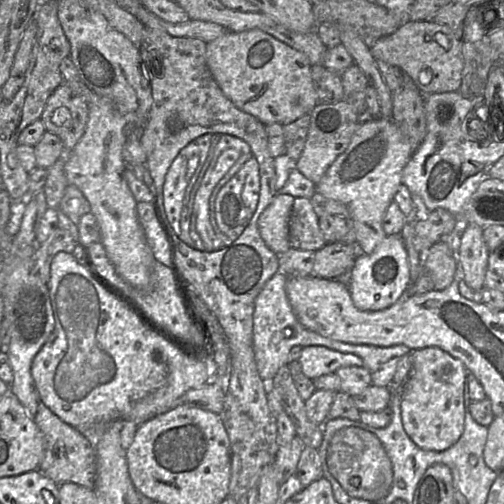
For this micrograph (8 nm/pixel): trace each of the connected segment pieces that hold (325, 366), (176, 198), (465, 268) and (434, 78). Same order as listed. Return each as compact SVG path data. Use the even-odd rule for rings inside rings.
M324 346L303 347L301 356L296 359L302 372L311 380L324 375L335 373L341 367L363 367L360 357L351 353L342 353Z
M145 27L144 36L139 46L141 56L141 75L144 81L148 81L152 92L152 106L148 120L144 125L141 137L147 161L147 167L156 190L155 207L170 240L171 248L174 251L177 268L187 285L214 313L228 339L231 350L232 369L227 382L227 391L222 411L218 414L227 432L230 441L231 470L229 482L229 496L239 500L249 489L257 487L264 469L275 461L277 444L277 424L275 416L271 413L267 401L267 385L257 370L253 350L253 315L255 310L255 299L261 292L269 279L278 271L279 255L271 251L260 236L258 230L258 219L265 208L277 195L276 172L274 157L270 154L268 147L268 136L265 124L254 116L238 109L222 92L213 78L206 62L207 43L203 40L188 37L174 37L165 31Z
M474 223L462 226L457 252L462 279L469 288L480 291L484 287L490 251L483 238L483 230Z
M430 20L408 21L394 33L381 37L370 48L377 61L398 67L423 93L455 92L461 86L464 59L463 41L447 25Z

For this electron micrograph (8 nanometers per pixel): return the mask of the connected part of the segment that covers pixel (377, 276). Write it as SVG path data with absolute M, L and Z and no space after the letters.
M400 234L387 235L370 254L357 257L351 269L349 291L356 307L363 311L385 309L397 302L410 285L407 252Z

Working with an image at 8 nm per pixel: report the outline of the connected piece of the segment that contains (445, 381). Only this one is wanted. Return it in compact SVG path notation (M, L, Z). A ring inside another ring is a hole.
M438 347L411 351L412 372L402 389L401 417L406 434L425 451L451 448L464 431L465 383L469 374L464 364Z

